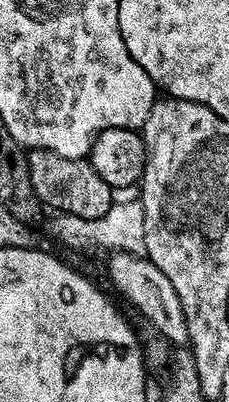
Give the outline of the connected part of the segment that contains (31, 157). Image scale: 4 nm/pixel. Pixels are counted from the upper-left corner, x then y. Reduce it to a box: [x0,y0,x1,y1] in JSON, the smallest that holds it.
[27,147,114,219]

